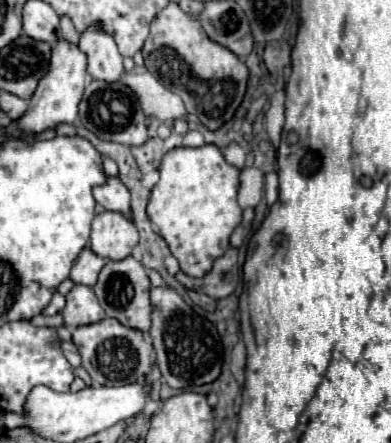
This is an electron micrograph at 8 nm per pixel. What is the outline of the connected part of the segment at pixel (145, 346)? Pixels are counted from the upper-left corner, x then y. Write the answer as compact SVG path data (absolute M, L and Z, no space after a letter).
M103 319L93 325L77 327L73 331L73 343L81 353L83 367L97 385L115 387L127 383L141 383L145 375L151 371L151 341L145 337L143 331L125 327L117 319Z

